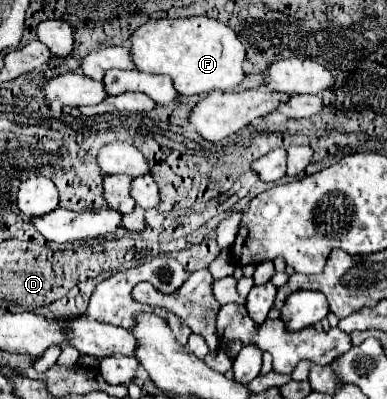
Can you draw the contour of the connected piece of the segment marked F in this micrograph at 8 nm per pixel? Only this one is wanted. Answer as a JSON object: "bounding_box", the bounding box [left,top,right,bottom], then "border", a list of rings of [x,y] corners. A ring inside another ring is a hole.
{"bounding_box":[131,17,245,95],"border":[[[209,17],[149,21],[131,37],[131,53],[139,71],[169,75],[181,95],[207,95],[213,89],[233,91],[245,79],[245,47],[237,33]]]}

